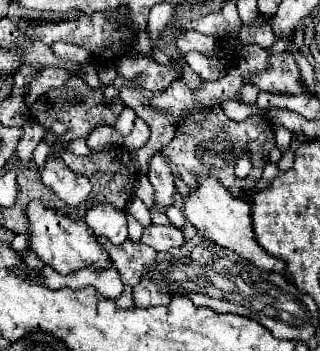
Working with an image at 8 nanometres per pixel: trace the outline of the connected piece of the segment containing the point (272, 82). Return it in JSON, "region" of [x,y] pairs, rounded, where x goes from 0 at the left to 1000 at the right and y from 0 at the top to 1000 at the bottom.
{"region":[[[900,145],[844,157],[838,185],[825,202],[794,208],[775,219],[788,242],[813,259],[856,265],[856,271],[938,271],[950,259],[938,236],[938,202]]]}

